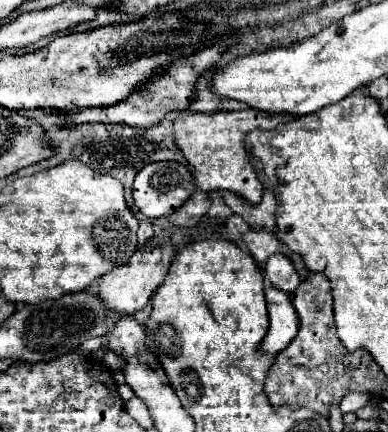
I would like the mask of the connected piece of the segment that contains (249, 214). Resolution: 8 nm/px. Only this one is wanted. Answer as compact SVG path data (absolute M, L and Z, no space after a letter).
M265 189L263 201L259 205L251 205L243 197L239 197L235 193L229 193L229 191L223 193L223 199L225 199L227 207L231 207L233 213L241 215L247 221L247 225L251 229L267 229L267 231L271 231L275 227L277 199L269 189Z

